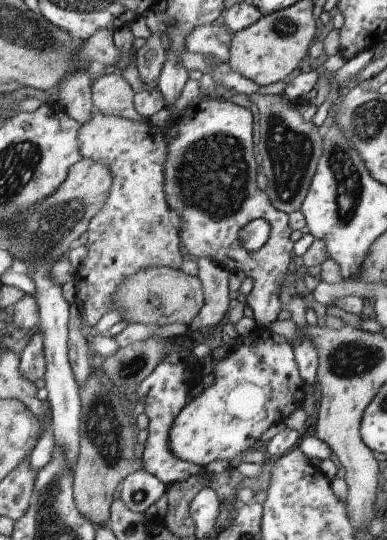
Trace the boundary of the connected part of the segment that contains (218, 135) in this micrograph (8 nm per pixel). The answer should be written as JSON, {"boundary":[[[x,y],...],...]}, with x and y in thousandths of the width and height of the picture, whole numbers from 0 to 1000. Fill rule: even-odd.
{"boundary":[[[566,178],[558,181],[509,180],[501,189],[491,189],[483,198],[468,206],[465,220],[460,213],[452,222],[442,220],[442,226],[450,228],[450,237],[460,243],[460,250],[452,259],[421,259],[429,269],[429,294],[421,304],[424,365],[429,376],[434,378],[434,385],[455,394],[452,415],[460,424],[460,441],[465,443],[468,461],[483,478],[501,480],[504,476],[537,474],[556,483],[566,483],[566,487],[576,483],[597,506],[625,502],[636,513],[649,515],[654,533],[628,554],[636,565],[649,570],[649,576],[654,578],[651,593],[664,606],[672,609],[687,609],[695,606],[700,596],[713,594],[716,583],[731,572],[726,557],[721,557],[721,526],[734,517],[734,507],[747,485],[747,469],[752,467],[757,450],[747,444],[752,426],[744,417],[744,402],[736,394],[713,391],[700,381],[700,376],[695,376],[695,369],[690,369],[685,357],[669,354],[661,343],[664,320],[651,265],[654,217],[641,202],[628,202],[628,198],[618,198],[602,191],[581,187],[581,183],[574,183]],[[664,406],[680,406],[690,413],[690,419],[698,422],[698,433],[695,439],[690,439],[690,446],[685,446],[685,452],[672,461],[664,461],[661,465],[638,465],[620,456],[620,448],[615,446],[615,430],[628,424],[638,413]]]}

